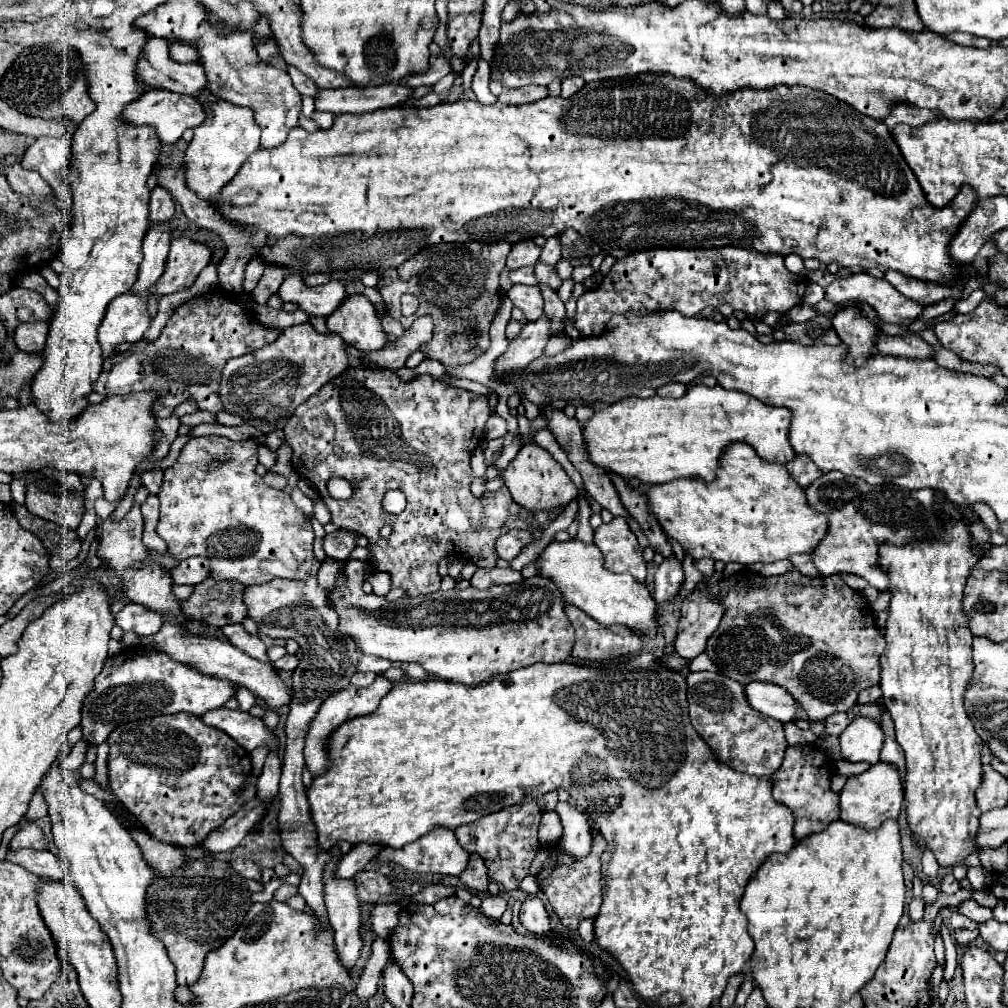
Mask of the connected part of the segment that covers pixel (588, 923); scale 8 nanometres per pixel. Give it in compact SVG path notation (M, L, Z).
M584 919L578 925L578 933L580 933L580 939L588 945L594 939L594 919Z

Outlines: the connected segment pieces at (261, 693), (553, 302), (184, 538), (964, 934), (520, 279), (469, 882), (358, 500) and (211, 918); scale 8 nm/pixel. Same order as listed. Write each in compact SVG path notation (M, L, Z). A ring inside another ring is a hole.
M164 619L162 629L156 635L150 637L148 647L166 653L168 657L172 657L178 663L184 663L188 667L198 669L202 675L216 677L216 679L226 679L232 685L244 685L248 691L254 693L254 697L264 699L268 703L268 707L280 707L280 705L284 705L284 703L290 701L290 691L280 681L280 677L272 669L272 665L266 665L266 663L260 663L260 661L248 657L246 653L242 653L240 649L236 649L228 639L212 639L212 637L184 635L178 625L174 625L172 621Z
M542 287L542 297L544 297L544 313L550 319L550 331L552 335L562 335L564 333L564 319L566 319L566 307L556 295L556 291L550 291L548 287Z
M206 435L206 437L192 437L188 439L188 443L182 447L176 463L172 467L168 467L164 471L164 483L160 487L160 521L156 527L156 533L166 541L168 545L168 553L174 555L178 561L194 557L194 555L202 555L210 559L210 569L214 579L232 579L232 581L240 581L244 585L260 585L260 583L268 583L276 577L286 577L286 579L306 579L310 575L316 575L320 569L320 561L314 557L312 553L312 543L314 543L314 531L310 521L306 519L306 515L294 505L294 501L290 499L290 495L282 489L274 489L270 485L264 483L264 479L254 471L258 465L258 443L254 439L244 439L244 441L230 441L226 437L218 437L218 435Z
M956 929L954 931L954 939L962 947L968 947L976 937L978 937L978 931L968 931L968 929Z
M534 265L520 267L520 269L514 269L514 271L510 271L510 279L512 279L512 283L534 285Z
M470 855L468 867L460 873L460 881L472 891L486 891L488 889L486 867L484 867L482 859L478 859L478 855Z
M356 369L356 377L340 387L322 387L306 403L302 403L284 427L286 441L292 447L292 465L296 473L312 481L332 515L332 523L362 533L368 539L368 549L372 551L372 565L378 571L388 571L394 589L406 589L408 597L426 595L440 589L438 561L453 554L482 567L494 569L498 561L496 539L512 529L548 527L564 507L554 507L552 511L526 511L510 499L506 487L498 491L484 491L482 497L474 497L470 485L474 481L470 469L470 451L482 441L484 425L490 417L488 397L470 393L466 389L450 387L440 379L430 375L420 375L412 381L402 381L396 373L386 375L376 369ZM330 477L344 477L352 483L352 497L346 501L332 499L326 491L326 481ZM390 489L400 489L406 493L406 509L398 515L384 511L382 497ZM390 523L390 537L382 537L380 529Z
M174 875L156 879L150 885L146 897L152 931L164 943L168 957L176 965L176 979L180 985L192 985L198 981L206 955L222 947L236 933L248 909L252 907L252 891L246 883L234 885L230 879L212 879L198 875Z

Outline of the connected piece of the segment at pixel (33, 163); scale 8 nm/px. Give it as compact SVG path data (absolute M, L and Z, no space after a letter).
M64 133L62 137L38 137L22 157L22 167L38 171L44 181L60 195L60 201L70 215L70 191L60 181L60 173L70 159L70 139L72 133Z

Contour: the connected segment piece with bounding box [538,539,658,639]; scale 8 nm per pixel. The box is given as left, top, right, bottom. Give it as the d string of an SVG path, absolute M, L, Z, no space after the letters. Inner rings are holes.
M570 539L566 543L550 543L542 555L538 557L538 567L544 577L554 579L558 589L564 593L564 601L568 605L576 605L592 619L602 625L626 625L638 635L654 639L658 633L658 611L656 599L648 591L646 583L636 583L630 573L610 573L604 567L604 555L596 545L586 545L578 539Z

